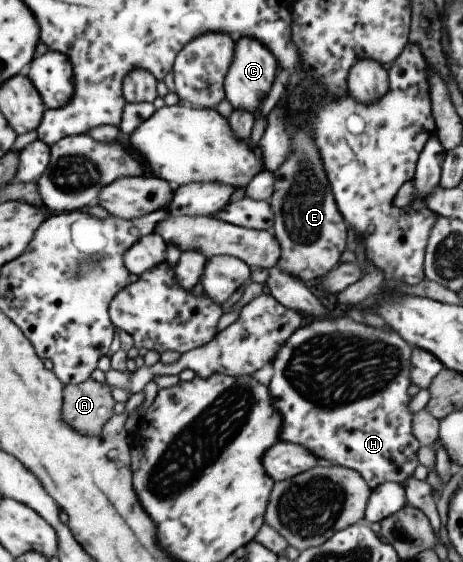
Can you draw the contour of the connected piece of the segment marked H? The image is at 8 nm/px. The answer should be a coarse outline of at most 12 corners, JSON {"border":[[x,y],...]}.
{"border":[[328,317],[280,346],[280,441],[370,490],[419,465],[414,350]]}

